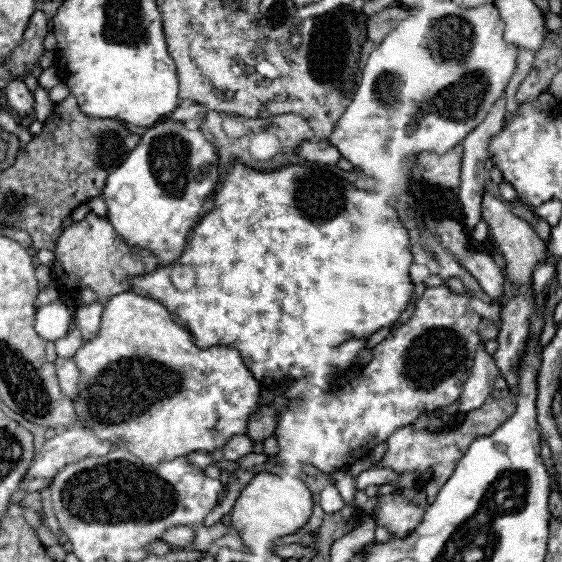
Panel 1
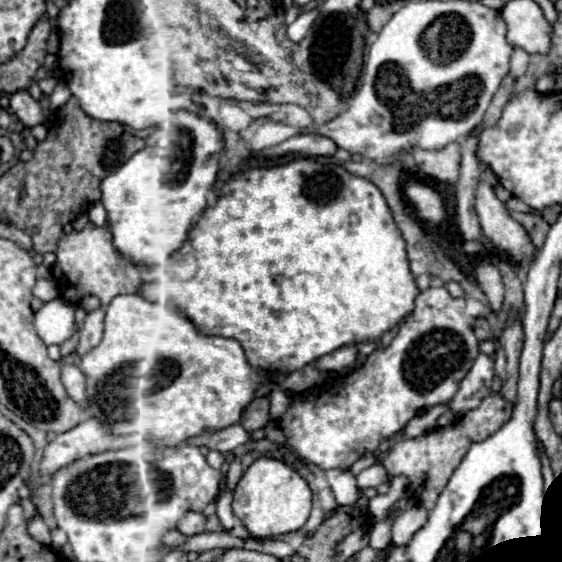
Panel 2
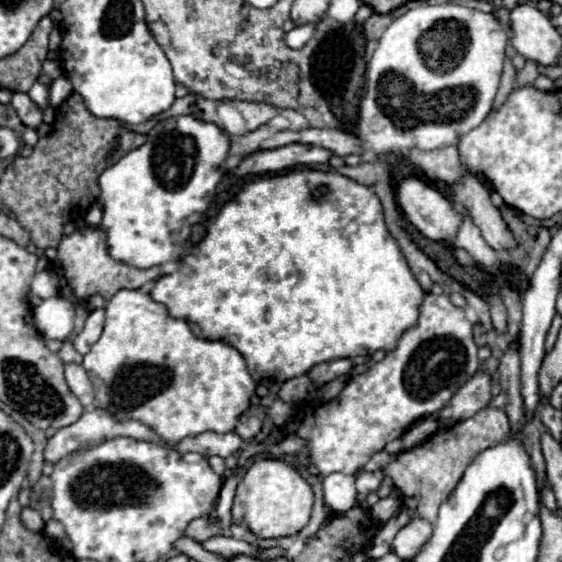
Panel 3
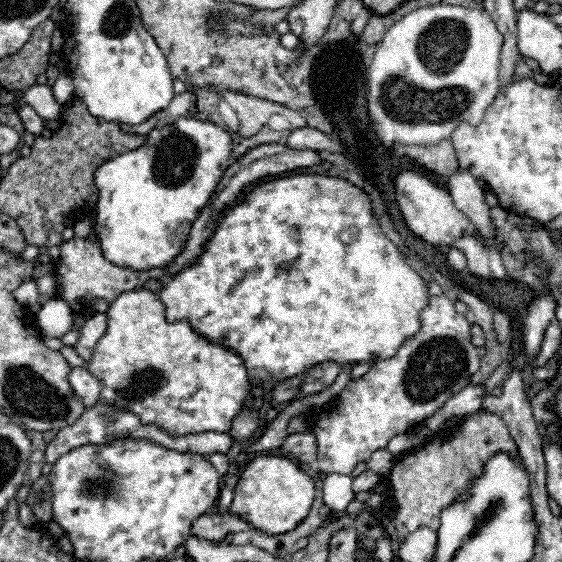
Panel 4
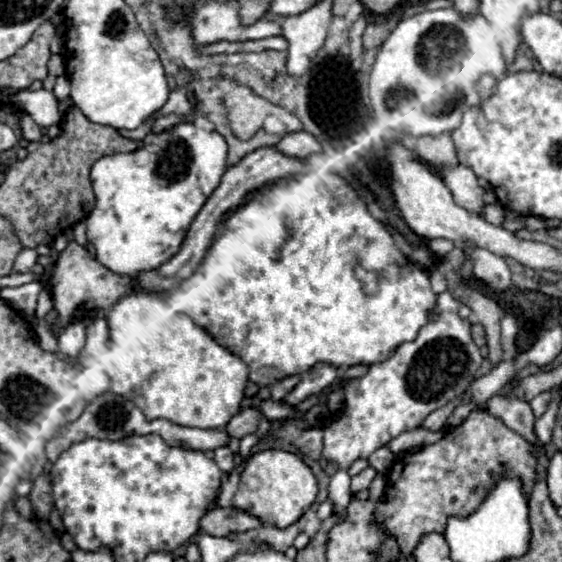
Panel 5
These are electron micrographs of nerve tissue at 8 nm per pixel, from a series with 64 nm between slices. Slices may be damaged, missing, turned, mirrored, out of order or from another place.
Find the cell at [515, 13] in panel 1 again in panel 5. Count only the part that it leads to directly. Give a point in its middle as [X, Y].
[553, 45]

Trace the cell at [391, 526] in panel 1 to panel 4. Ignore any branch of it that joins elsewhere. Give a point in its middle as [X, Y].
[419, 549]

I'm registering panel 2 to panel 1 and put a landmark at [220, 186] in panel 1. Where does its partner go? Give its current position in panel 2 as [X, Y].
[221, 175]

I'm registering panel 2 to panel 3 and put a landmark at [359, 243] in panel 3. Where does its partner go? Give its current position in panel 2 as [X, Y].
[359, 237]

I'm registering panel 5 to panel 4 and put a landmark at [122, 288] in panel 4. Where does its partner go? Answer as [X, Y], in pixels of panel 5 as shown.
[119, 291]

